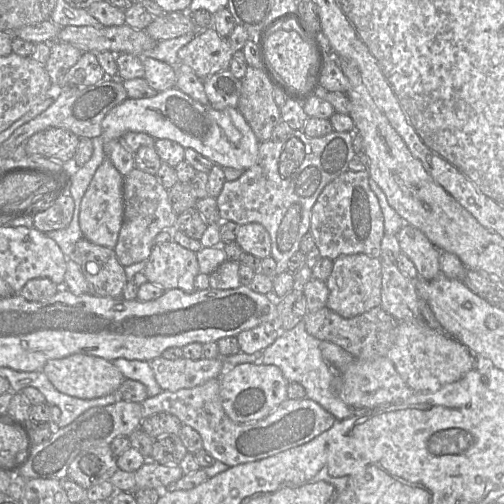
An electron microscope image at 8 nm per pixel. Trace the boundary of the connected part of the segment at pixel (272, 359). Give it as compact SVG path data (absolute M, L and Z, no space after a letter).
M301 320L294 328L280 331L277 339L262 351L260 364L278 366L289 383L301 384L306 397L320 404L336 420L349 418L356 411L348 406L339 396L339 371L331 367L320 351L321 340L307 333L305 322Z

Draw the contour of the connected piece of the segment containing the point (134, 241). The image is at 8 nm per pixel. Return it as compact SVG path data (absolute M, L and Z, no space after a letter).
M132 169L123 177L124 213L117 244L114 248L122 266L146 261L155 245L156 235L164 229L174 229L178 215L169 201L168 190L156 175Z

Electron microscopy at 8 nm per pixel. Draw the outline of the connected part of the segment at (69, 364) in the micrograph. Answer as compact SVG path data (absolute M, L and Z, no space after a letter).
M84 354L49 360L42 371L59 392L81 399L99 398L116 393L126 379L112 362Z

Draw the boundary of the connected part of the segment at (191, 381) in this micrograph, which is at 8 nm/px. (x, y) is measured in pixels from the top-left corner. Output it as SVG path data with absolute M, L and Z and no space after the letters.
M158 357L147 362L161 389L170 392L202 385L210 379L218 378L226 370L222 357L198 360Z

